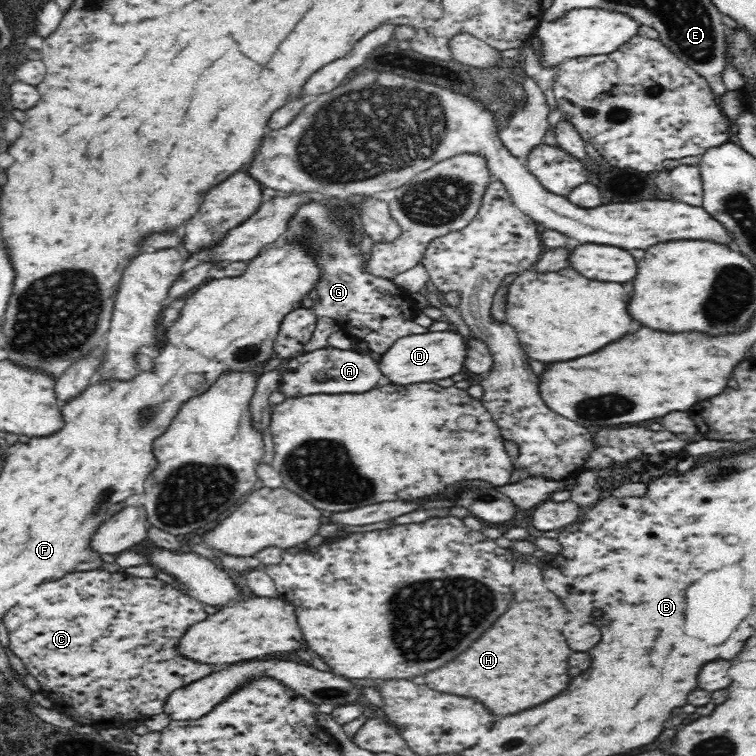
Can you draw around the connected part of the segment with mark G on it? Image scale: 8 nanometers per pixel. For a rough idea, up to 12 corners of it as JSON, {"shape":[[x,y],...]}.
{"shape":[[300,203],[285,240],[319,268],[318,296],[286,314],[273,346],[285,359],[322,316],[380,355],[429,332],[393,279],[326,203]]}

